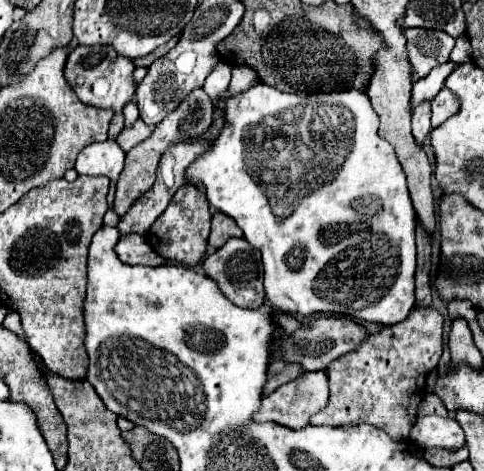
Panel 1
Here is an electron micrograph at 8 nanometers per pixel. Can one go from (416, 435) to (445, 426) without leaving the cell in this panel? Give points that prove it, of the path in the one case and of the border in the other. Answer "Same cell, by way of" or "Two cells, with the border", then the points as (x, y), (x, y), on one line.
Same cell, by way of (417, 436)

